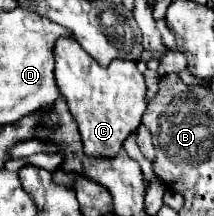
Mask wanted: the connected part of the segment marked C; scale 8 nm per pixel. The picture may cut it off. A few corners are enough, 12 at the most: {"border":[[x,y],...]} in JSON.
{"border":[[76,41],[54,75],[84,151],[112,157],[138,129],[146,85],[134,61],[100,67]]}

